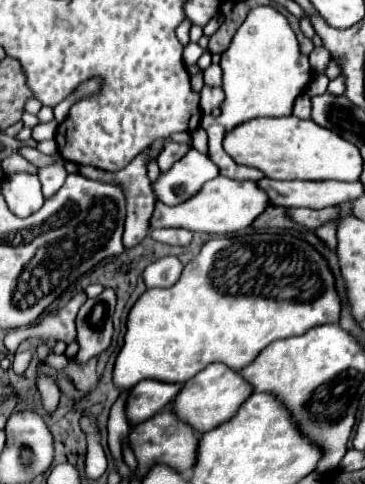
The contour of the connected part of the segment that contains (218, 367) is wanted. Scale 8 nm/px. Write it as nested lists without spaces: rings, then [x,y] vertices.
[[[211,363],[203,371],[199,371],[193,379],[185,381],[181,391],[175,395],[175,399],[169,403],[171,411],[185,423],[193,427],[197,435],[225,423],[233,413],[239,409],[241,401],[245,401],[251,395],[251,387],[241,375],[233,369],[229,369],[223,363]]]

